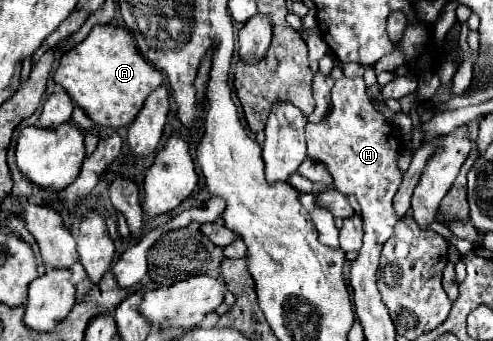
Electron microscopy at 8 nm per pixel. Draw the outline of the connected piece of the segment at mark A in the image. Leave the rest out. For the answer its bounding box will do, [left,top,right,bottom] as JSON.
[54,24,164,128]

